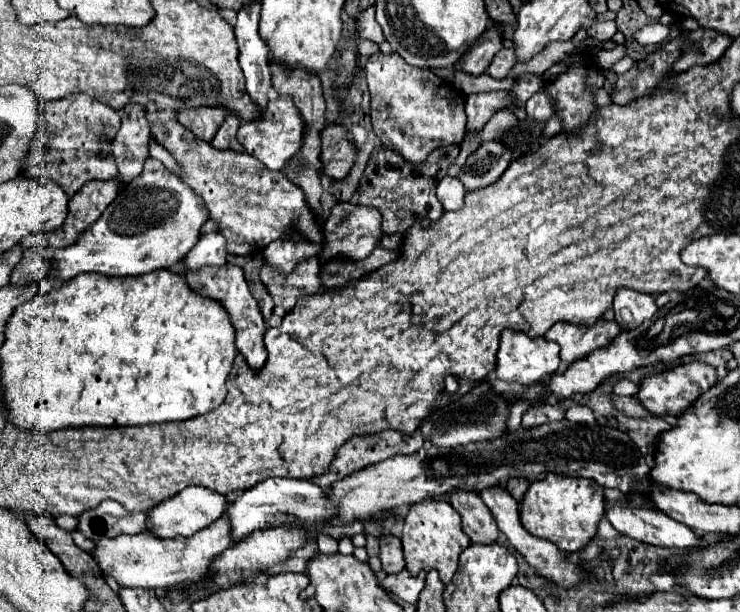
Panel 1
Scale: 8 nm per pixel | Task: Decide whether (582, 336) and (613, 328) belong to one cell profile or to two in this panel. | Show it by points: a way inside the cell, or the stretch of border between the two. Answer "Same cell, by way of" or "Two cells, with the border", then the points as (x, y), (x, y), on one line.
Same cell, by way of (598, 329)

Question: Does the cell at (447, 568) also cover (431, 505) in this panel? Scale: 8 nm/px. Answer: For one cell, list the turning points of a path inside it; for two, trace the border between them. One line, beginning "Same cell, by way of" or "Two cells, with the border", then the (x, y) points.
Same cell, by way of (445, 566), (445, 532), (435, 516)

